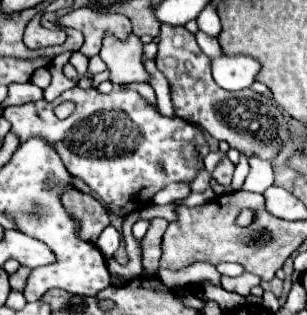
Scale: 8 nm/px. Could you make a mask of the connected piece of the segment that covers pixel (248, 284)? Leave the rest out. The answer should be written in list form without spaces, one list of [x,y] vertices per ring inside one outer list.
[[[244,272],[244,274],[238,276],[238,278],[228,278],[228,276],[222,276],[222,278],[220,278],[220,286],[222,286],[224,290],[236,292],[236,294],[240,294],[240,296],[248,296],[248,294],[250,294],[250,288],[252,288],[252,286],[258,286],[258,284],[260,284],[260,278],[254,276],[254,274],[248,274],[248,272]]]

